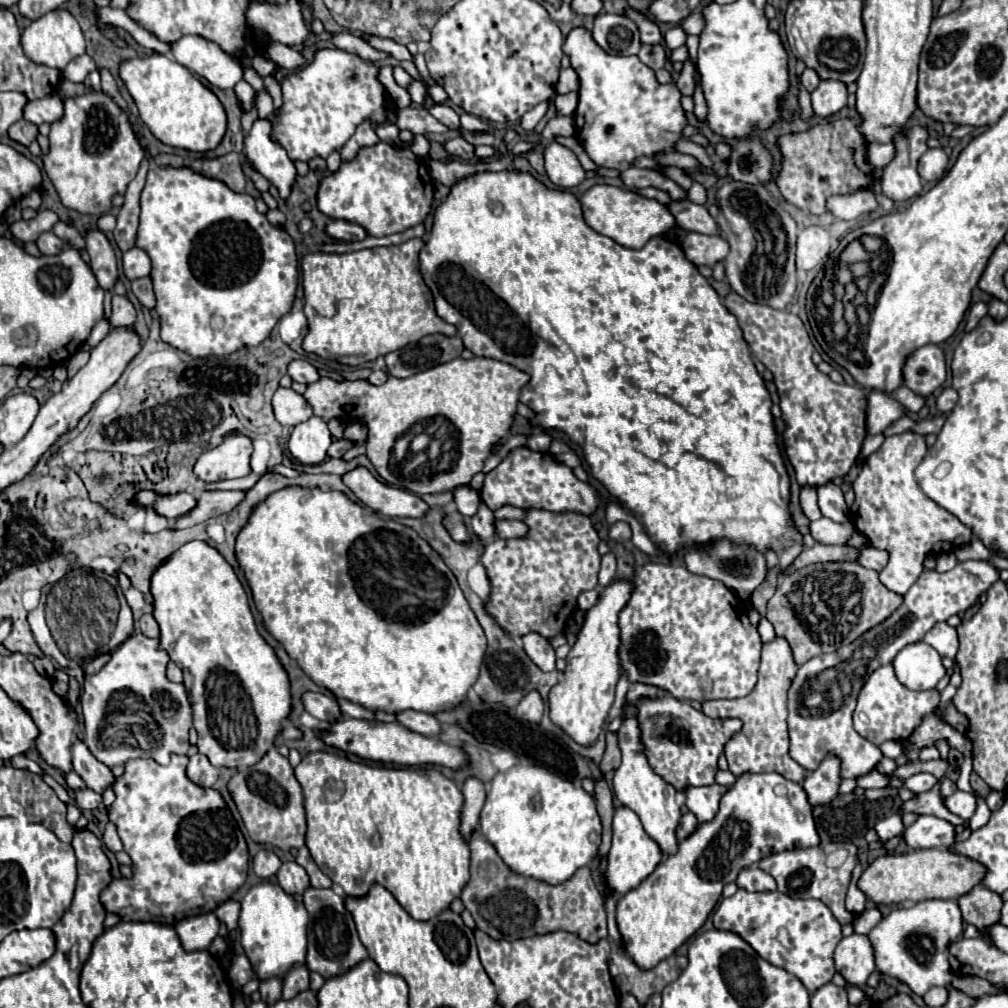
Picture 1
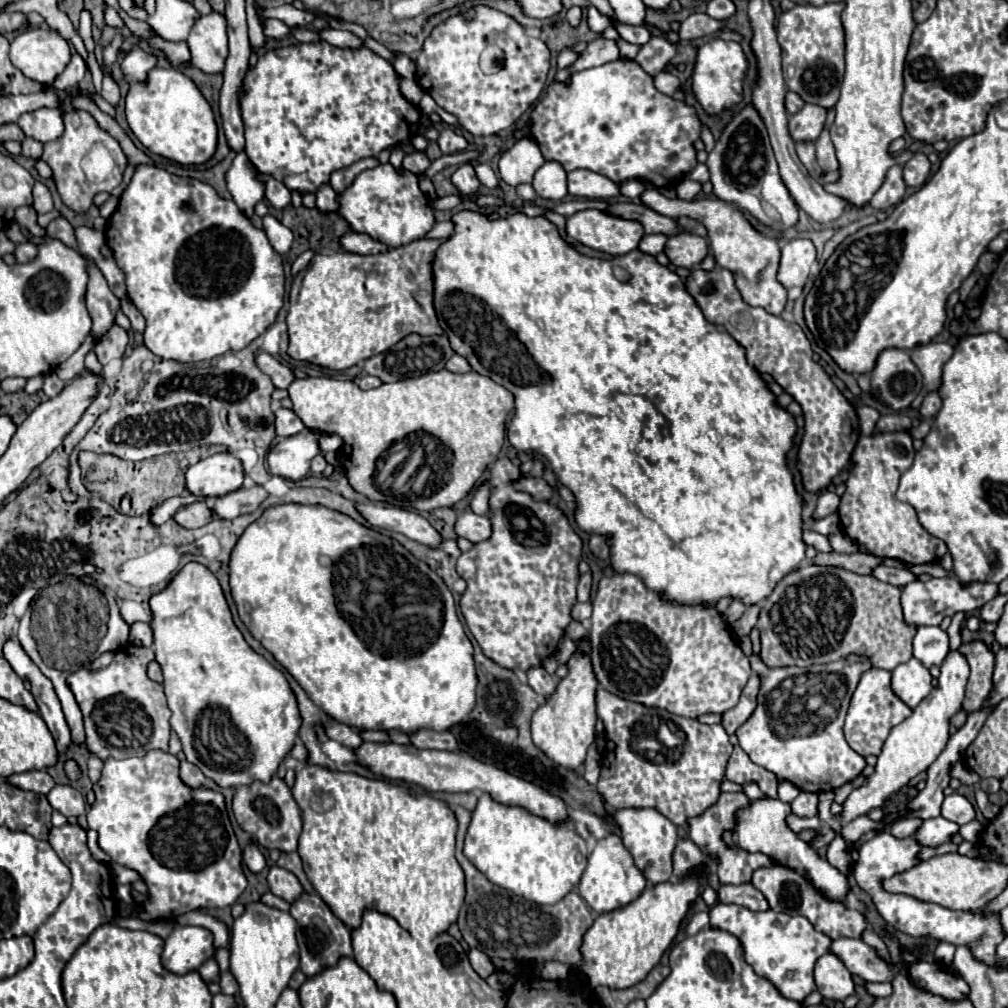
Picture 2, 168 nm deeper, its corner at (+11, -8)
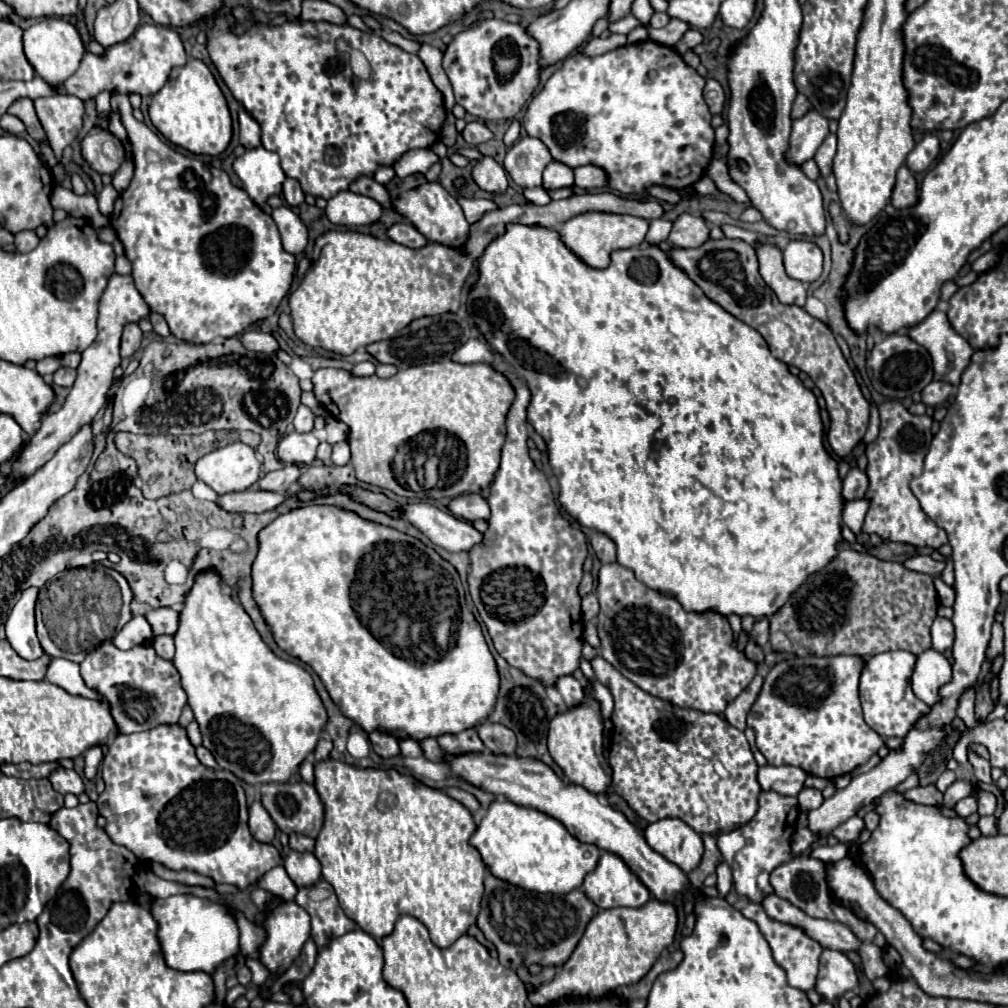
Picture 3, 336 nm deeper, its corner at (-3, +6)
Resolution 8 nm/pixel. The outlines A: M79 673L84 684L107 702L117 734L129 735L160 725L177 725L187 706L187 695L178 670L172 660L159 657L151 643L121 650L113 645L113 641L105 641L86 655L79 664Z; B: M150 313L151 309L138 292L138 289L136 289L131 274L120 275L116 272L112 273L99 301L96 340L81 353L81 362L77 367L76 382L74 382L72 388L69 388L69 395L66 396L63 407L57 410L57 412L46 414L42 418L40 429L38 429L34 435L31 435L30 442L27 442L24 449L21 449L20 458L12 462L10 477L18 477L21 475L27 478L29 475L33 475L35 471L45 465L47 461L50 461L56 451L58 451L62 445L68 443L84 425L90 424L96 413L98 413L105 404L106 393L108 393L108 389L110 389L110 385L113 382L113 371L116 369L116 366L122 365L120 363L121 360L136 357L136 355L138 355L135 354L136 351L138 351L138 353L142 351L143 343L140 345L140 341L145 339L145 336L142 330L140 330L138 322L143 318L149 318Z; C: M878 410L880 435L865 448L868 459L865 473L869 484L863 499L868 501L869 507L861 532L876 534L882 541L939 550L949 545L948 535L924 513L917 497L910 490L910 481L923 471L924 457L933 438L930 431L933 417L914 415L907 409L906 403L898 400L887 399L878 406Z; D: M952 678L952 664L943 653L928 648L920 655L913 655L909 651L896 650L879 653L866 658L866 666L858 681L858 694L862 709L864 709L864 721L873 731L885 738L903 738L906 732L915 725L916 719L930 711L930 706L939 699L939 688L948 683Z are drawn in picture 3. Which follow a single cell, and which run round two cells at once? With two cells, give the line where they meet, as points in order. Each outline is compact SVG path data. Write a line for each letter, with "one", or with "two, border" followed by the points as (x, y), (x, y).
A: one
B: two, border (137, 322), (128, 322), (121, 332), (118, 351), (123, 359)
C: one
D: two, border (917, 655), (910, 675), (910, 687), (929, 706)

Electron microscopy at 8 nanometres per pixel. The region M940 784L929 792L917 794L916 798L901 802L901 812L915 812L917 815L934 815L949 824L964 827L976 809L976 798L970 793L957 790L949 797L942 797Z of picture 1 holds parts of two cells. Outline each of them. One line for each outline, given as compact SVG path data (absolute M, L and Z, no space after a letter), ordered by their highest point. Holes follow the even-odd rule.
M940 784L937 785L929 792L917 794L916 798L901 802L901 812L915 812L917 815L934 815L938 819L944 819L949 824L964 827L967 825L967 821L962 817L958 817L954 813L949 812L943 805L942 796L940 794Z
M957 790L953 795L949 797L942 798L943 805L949 810L949 812L954 813L958 817L962 817L963 820L969 820L976 809L976 798L970 793L965 793L964 791Z

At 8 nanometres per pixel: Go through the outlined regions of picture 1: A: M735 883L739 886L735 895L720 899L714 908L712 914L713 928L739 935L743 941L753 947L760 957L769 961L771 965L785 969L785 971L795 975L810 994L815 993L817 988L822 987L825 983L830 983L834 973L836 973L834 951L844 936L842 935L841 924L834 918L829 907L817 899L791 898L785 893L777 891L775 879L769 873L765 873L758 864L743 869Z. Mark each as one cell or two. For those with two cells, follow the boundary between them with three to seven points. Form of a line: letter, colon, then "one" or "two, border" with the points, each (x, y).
A: two, border (739, 888), (745, 888), (749, 891), (776, 890)

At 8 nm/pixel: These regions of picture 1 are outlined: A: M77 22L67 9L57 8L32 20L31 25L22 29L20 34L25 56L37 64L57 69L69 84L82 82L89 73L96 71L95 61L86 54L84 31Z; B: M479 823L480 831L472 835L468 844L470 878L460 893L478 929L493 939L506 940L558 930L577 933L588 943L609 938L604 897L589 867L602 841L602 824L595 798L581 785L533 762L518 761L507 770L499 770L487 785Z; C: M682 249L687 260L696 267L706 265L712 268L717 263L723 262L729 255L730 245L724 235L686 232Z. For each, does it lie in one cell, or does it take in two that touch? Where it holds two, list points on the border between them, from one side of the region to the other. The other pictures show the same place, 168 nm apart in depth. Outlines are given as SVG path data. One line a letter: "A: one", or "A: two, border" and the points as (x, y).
A: two, border (85, 54), (76, 56), (61, 72)
B: two, border (479, 832), (512, 870), (525, 876), (556, 884), (564, 881), (581, 866), (588, 864)
C: one

